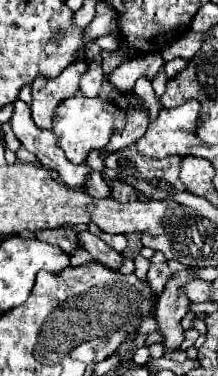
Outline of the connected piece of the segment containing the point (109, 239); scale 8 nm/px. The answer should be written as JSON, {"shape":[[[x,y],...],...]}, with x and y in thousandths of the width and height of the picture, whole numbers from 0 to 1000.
{"shape":[[[408,601],[408,617],[445,622],[482,649],[500,649],[509,660],[528,660],[537,670],[564,670],[573,654],[583,654],[583,638],[564,622],[482,622],[472,612],[445,612],[445,601]]]}

